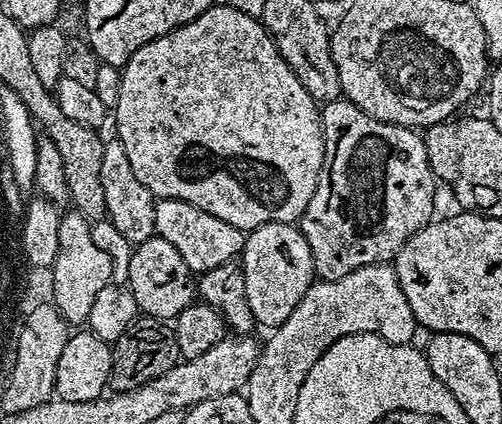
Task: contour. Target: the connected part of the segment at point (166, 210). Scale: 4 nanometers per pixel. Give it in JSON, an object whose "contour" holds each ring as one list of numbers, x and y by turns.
{"contour":[[157,199,156,204,156,238,175,245,175,249,179,249,179,257,187,261,190,272,200,273,215,269,215,265,234,262,244,251,246,232,235,225,227,225,227,221,219,221,219,217,182,199]]}

